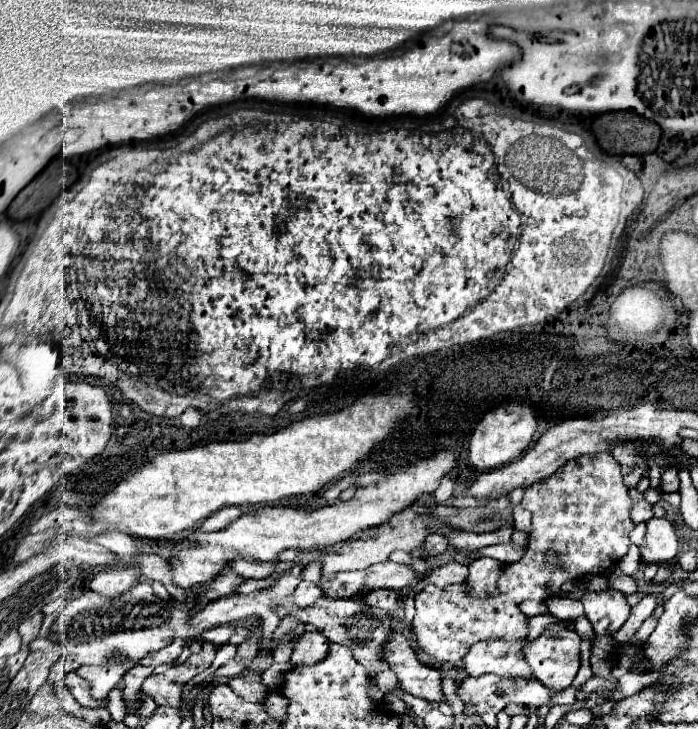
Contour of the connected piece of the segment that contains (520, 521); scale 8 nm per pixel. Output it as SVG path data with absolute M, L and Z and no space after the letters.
M516 506L516 508L514 508L514 528L516 528L516 530L530 532L530 528L532 528L530 520L532 520L532 516L530 516L528 510L524 510L522 506Z

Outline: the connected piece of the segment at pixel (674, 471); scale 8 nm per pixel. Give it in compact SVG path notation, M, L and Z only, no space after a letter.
M670 466L662 474L662 490L664 492L678 492L680 490L680 478L678 478L678 468Z

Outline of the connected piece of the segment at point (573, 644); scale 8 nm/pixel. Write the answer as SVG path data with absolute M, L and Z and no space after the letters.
M550 624L548 628L544 628L540 638L526 642L522 652L524 652L528 666L532 668L532 676L544 682L548 688L562 692L564 688L572 684L580 668L580 644L582 644L582 638L576 632L566 630L562 624Z

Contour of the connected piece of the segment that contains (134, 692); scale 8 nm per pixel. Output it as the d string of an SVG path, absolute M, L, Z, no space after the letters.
M134 666L124 674L124 704L126 708L138 708L140 706L140 696L142 696L142 682L152 674L152 668L144 666Z

